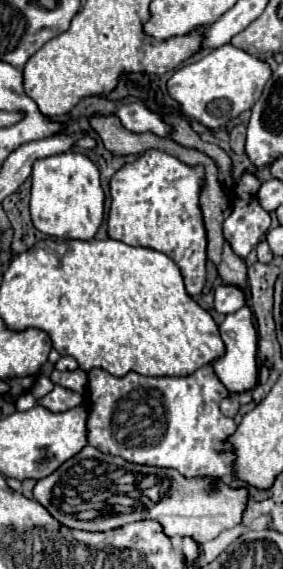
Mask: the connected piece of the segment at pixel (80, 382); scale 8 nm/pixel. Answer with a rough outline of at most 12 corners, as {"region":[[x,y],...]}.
{"region":[[82,369],[52,371],[54,385],[84,393],[88,379]]}

